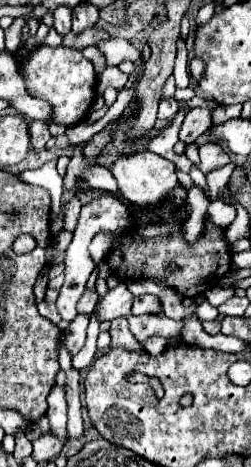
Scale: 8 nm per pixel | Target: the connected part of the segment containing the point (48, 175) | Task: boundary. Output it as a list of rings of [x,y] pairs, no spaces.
[[[49,161],[49,163],[45,163],[43,167],[33,169],[33,171],[21,171],[21,173],[17,173],[17,177],[19,177],[23,183],[39,185],[39,187],[43,187],[43,189],[49,191],[51,199],[55,199],[55,209],[51,209],[51,219],[55,219],[57,213],[59,213],[59,197],[61,197],[61,193],[63,193],[63,187],[61,187],[63,177],[57,173],[55,161]]]

